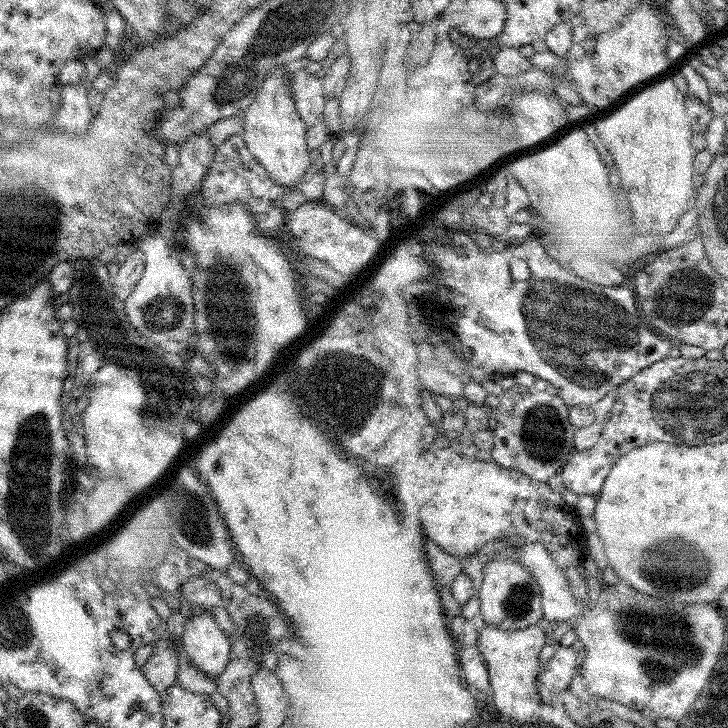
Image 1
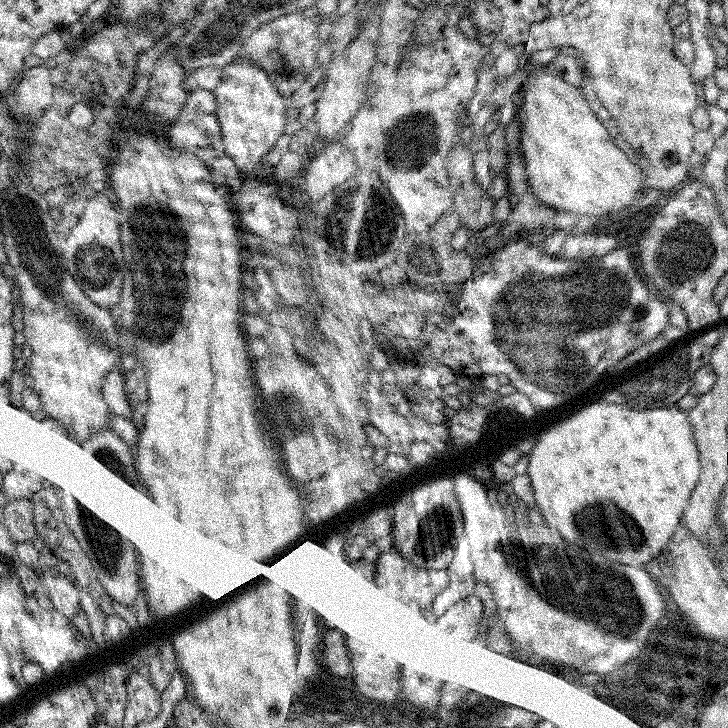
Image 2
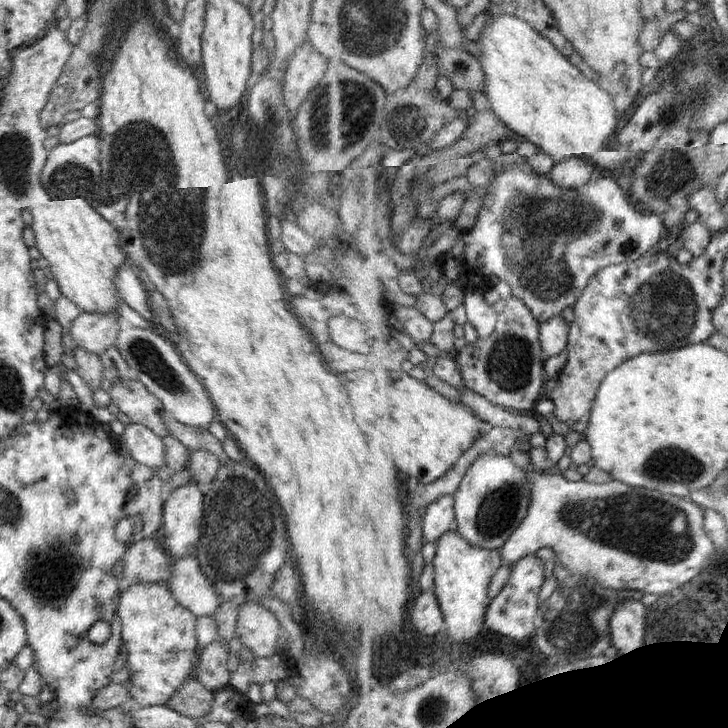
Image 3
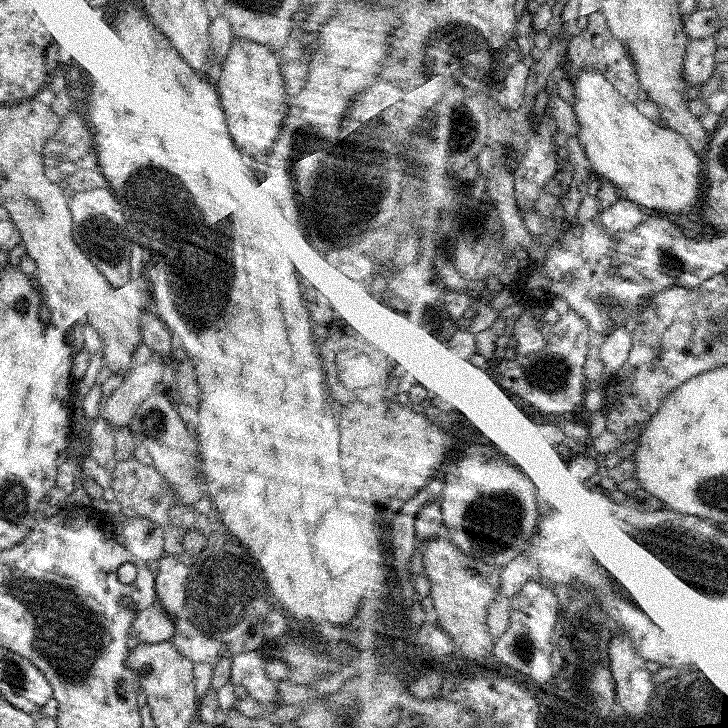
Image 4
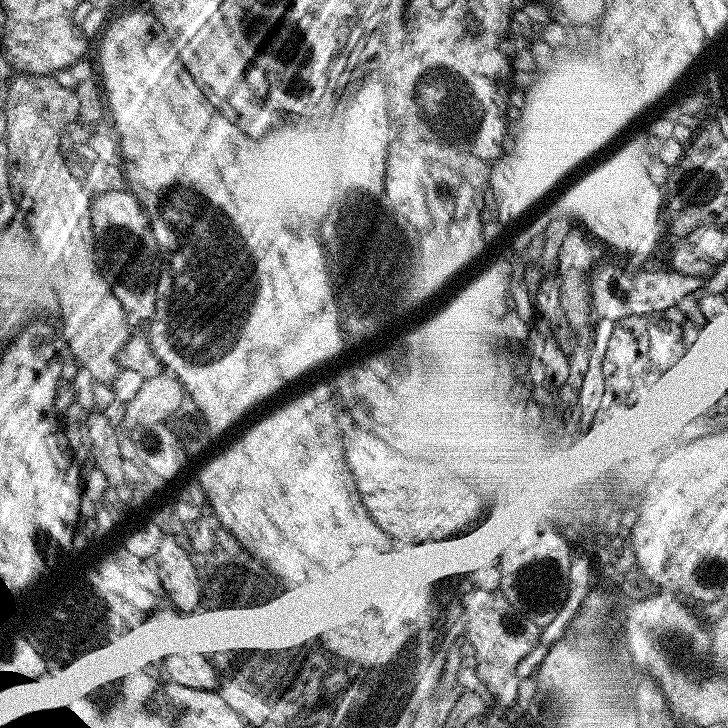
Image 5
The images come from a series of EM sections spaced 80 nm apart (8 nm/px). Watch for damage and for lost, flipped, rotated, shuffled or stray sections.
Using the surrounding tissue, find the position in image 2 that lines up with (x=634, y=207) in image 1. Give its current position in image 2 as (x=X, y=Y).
(x=637, y=170)

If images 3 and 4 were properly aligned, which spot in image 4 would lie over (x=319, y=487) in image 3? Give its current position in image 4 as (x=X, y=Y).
(x=299, y=542)

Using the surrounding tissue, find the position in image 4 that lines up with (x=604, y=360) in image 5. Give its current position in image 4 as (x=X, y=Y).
(x=640, y=323)

